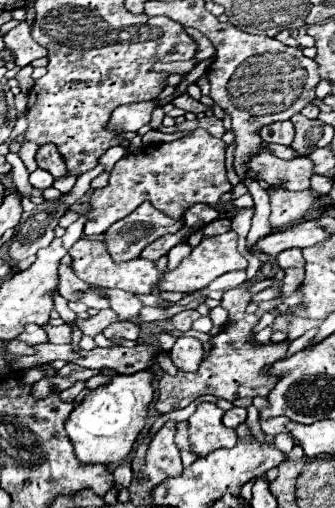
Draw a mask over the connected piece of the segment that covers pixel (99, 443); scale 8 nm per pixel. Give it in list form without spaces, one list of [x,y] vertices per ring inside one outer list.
[[[153,372],[115,374],[107,384],[91,390],[85,400],[71,412],[65,430],[75,446],[75,454],[83,464],[117,464],[123,462],[139,432],[145,426],[147,410],[153,400]]]

